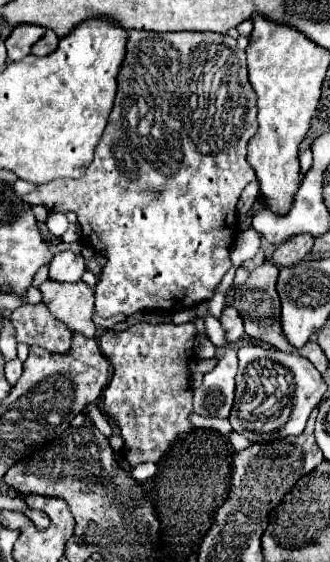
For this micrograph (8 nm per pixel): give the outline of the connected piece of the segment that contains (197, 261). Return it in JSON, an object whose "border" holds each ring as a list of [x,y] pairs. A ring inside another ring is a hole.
{"border":[[[128,31],[126,39],[126,55],[118,73],[118,93],[114,101],[114,109],[110,113],[108,125],[96,145],[94,161],[86,169],[80,179],[54,179],[50,183],[38,185],[36,191],[22,197],[24,203],[44,205],[48,211],[68,213],[74,211],[78,215],[78,223],[82,227],[82,241],[90,243],[96,251],[108,251],[108,263],[102,269],[100,281],[96,285],[96,313],[102,319],[108,319],[116,313],[132,315],[142,309],[166,309],[178,311],[186,307],[194,307],[202,301],[212,299],[216,285],[230,271],[230,247],[234,243],[236,233],[236,203],[240,199],[242,189],[256,179],[254,169],[246,161],[246,143],[258,129],[256,121],[256,95],[248,83],[246,73],[246,55],[236,47],[236,39],[222,33],[158,33],[158,31]]]}

